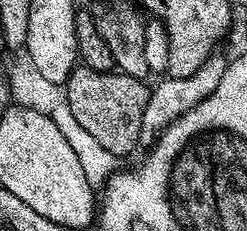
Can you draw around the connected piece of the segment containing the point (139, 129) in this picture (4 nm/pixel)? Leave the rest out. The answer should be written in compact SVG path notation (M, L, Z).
M77 67L68 76L64 91L63 100L70 107L74 119L78 119L78 124L88 134L94 135L94 139L98 139L98 144L106 147L106 151L124 159L127 153L135 151L136 144L141 144L150 92L143 80L119 71L99 73L93 69Z

